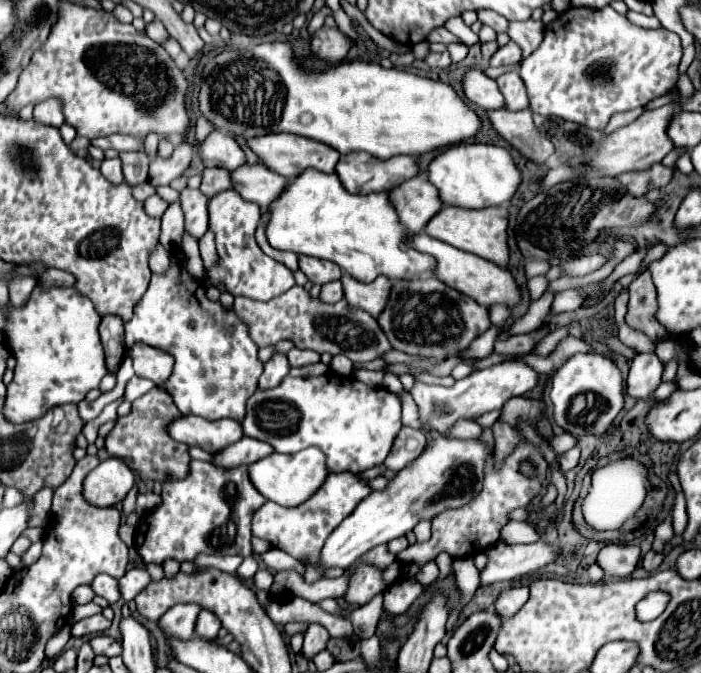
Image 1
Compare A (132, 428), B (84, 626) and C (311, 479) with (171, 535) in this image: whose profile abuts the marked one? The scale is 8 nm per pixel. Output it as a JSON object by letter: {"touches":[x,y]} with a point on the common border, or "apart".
{"A":{"touches":[182,477]},"B":"apart","C":{"touches":[254,485]}}

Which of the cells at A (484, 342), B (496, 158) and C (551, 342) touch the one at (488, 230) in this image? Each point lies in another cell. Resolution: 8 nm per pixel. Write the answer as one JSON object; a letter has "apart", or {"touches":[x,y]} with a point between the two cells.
{"A":"apart","B":{"touches":[474,208]},"C":"apart"}

